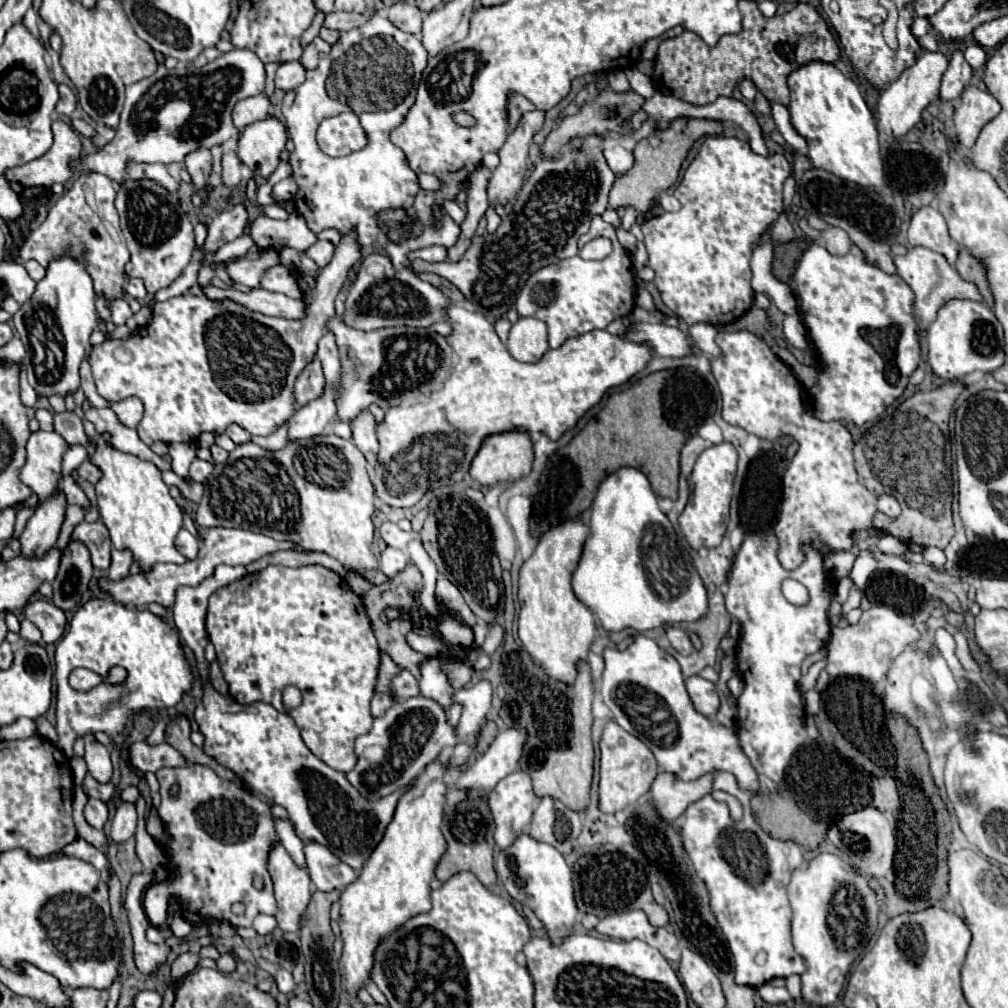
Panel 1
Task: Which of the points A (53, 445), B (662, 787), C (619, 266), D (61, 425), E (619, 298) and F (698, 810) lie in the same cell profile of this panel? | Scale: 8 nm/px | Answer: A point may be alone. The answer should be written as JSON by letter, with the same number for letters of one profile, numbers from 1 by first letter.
{"A":1,"B":2,"C":3,"D":4,"E":3,"F":5}

